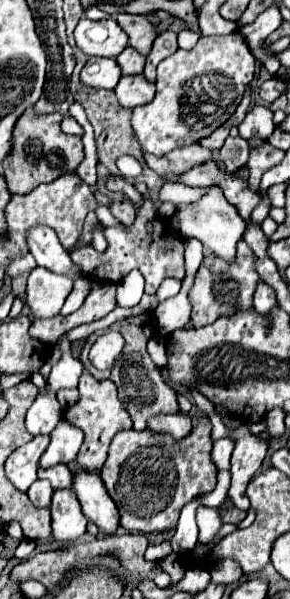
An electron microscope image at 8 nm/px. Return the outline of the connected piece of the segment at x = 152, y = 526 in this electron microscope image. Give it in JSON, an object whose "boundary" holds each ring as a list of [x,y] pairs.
{"boundary":[[[202,417],[188,435],[188,447],[172,435],[162,435],[150,429],[130,429],[114,435],[100,477],[120,511],[120,527],[140,533],[170,531],[176,527],[180,509],[186,503],[214,489],[216,465],[210,459],[210,431],[210,421]]]}

